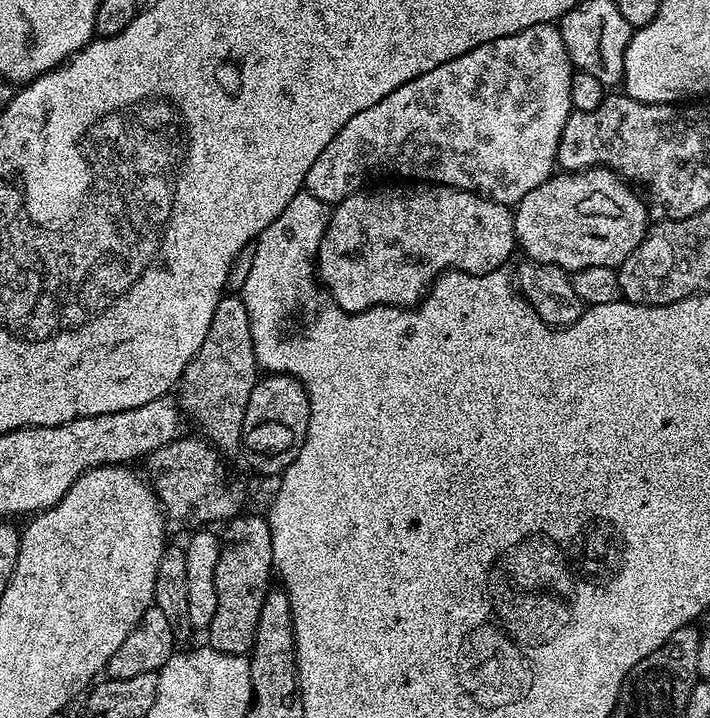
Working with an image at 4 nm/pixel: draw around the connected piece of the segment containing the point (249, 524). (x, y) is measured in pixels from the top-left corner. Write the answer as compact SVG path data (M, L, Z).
M263 515L233 516L222 528L222 543L216 571L218 610L214 610L214 618L206 629L207 647L213 648L215 652L235 656L251 653L256 640L259 615L262 614L263 602L270 591L268 579L273 579L273 576L272 543L267 519Z

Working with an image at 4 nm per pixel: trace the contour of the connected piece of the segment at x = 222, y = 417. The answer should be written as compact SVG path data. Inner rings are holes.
M225 294L220 297L214 318L210 318L210 330L194 354L194 358L184 368L178 385L178 404L183 415L200 427L199 435L213 448L227 454L239 449L244 434L244 415L246 402L258 379L258 365L252 335L250 318L243 299L236 294Z

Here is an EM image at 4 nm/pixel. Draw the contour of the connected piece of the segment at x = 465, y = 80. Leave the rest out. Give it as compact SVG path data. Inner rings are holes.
M555 23L535 24L518 34L494 38L494 42L486 42L450 62L442 62L442 66L434 66L434 70L398 86L398 90L386 94L386 98L382 98L382 102L370 106L370 110L362 110L362 114L354 114L354 118L350 118L350 122L346 122L346 126L342 126L342 130L338 130L338 134L330 142L330 146L326 146L326 150L322 150L322 154L318 154L318 162L314 162L314 166L310 166L310 170L306 174L304 188L310 194L314 194L314 198L318 198L323 204L335 206L345 200L347 196L353 196L355 192L361 191L367 185L364 183L371 176L396 176L392 178L403 178L408 182L446 184L450 188L460 188L464 192L472 192L476 196L486 196L489 200L499 204L515 206L522 198L526 198L526 194L530 194L530 190L542 186L542 182L546 182L557 167L558 142L562 138L562 130L566 126L568 117L574 111L571 102L573 73L572 59L568 56L562 34Z

